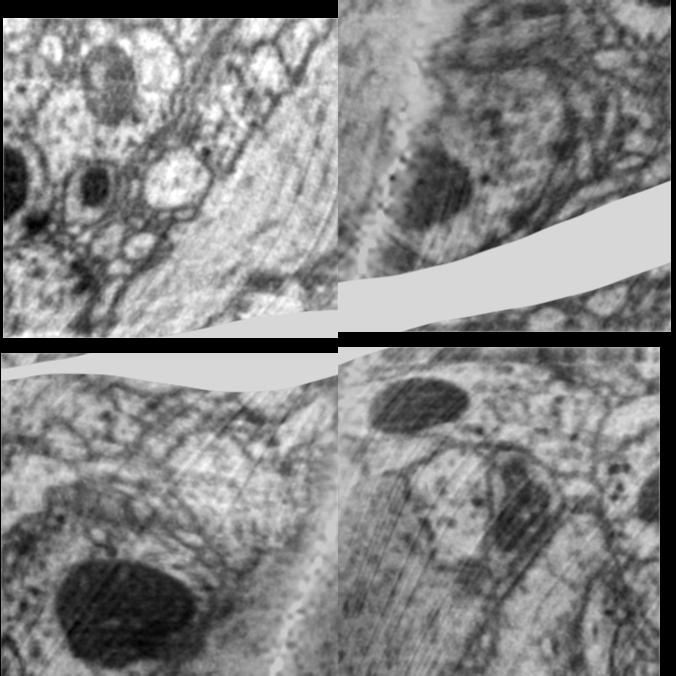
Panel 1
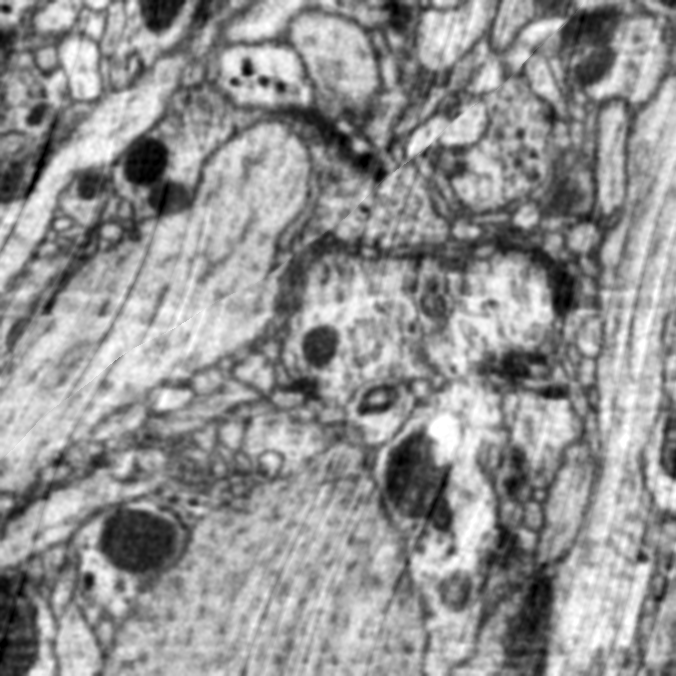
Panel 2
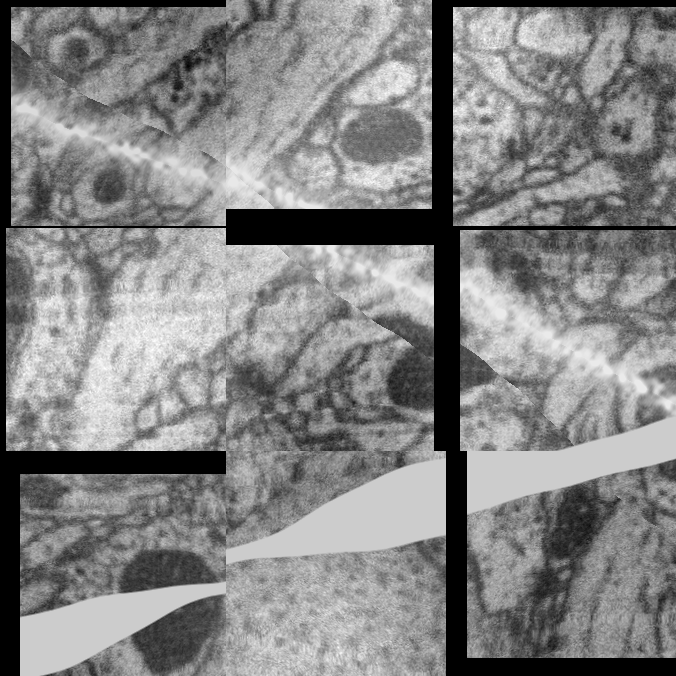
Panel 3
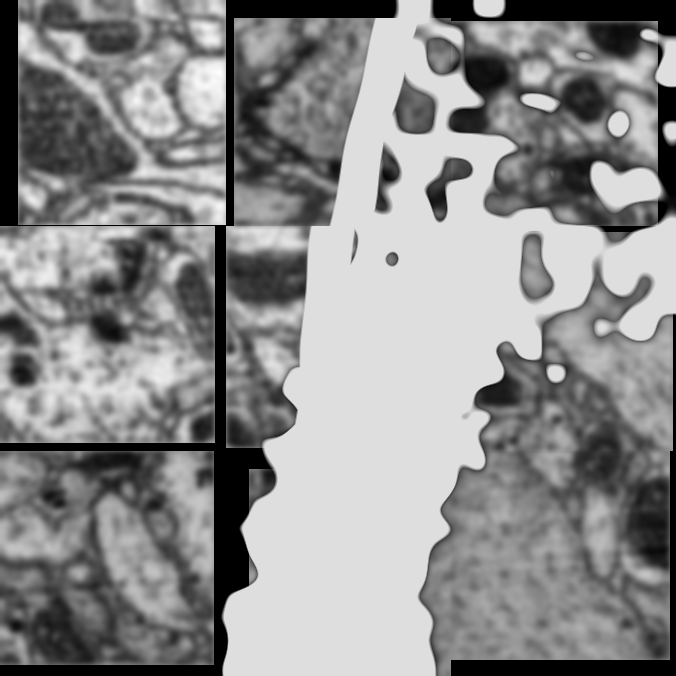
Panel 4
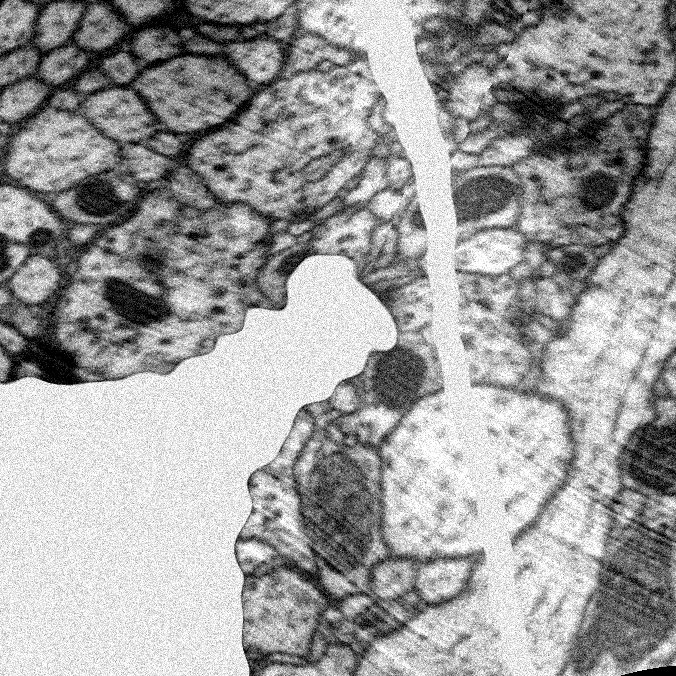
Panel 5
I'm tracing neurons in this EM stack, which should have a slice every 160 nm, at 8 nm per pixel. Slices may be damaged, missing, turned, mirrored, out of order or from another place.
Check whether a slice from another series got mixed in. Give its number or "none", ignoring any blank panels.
5

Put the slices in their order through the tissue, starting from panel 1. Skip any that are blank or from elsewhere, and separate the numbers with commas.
1, 3, 2, 4

